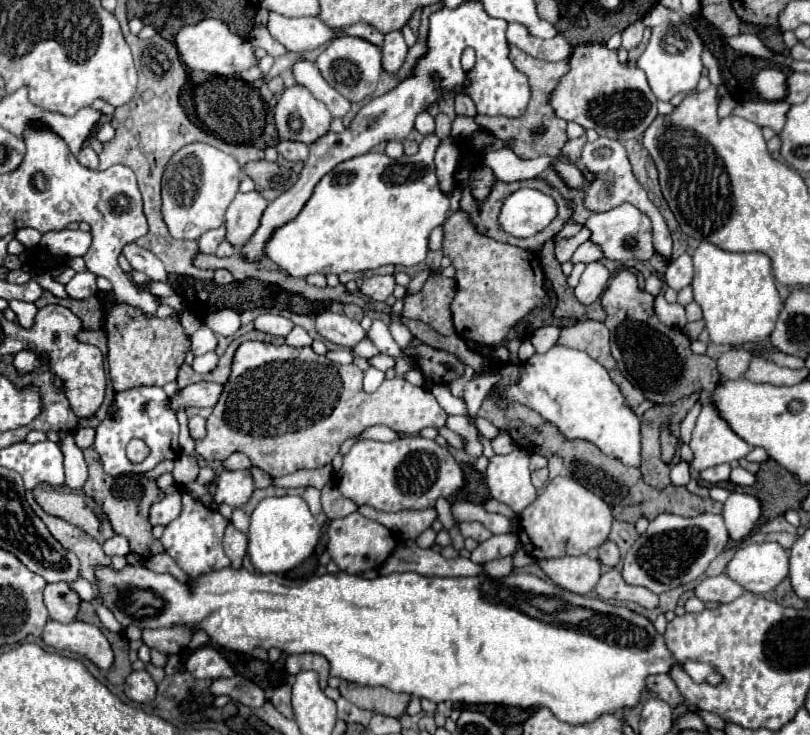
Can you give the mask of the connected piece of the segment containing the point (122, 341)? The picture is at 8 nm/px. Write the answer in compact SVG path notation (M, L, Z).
M100 291L100 301L104 303L104 331L108 337L108 371L114 391L126 391L140 385L164 387L176 381L176 373L190 351L190 335L186 335L178 319L160 319L156 315L146 315L138 307L128 307L120 303L114 291Z

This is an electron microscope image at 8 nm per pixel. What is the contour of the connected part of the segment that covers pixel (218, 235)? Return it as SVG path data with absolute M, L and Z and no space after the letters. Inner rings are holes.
M224 225L218 229L212 229L200 237L200 251L202 253L214 253L222 241L224 241Z

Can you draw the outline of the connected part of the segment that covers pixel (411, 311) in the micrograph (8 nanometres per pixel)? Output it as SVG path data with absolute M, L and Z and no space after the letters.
M430 273L424 287L418 293L404 297L402 315L418 319L434 327L440 335L454 335L450 303L456 293L456 281L446 279L440 273Z

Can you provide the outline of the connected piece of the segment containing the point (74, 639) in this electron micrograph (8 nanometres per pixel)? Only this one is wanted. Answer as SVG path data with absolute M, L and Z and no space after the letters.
M48 621L44 627L42 641L48 647L58 651L72 651L86 659L90 659L98 669L106 671L112 665L112 649L96 625L88 625L82 621L72 623L58 623Z

